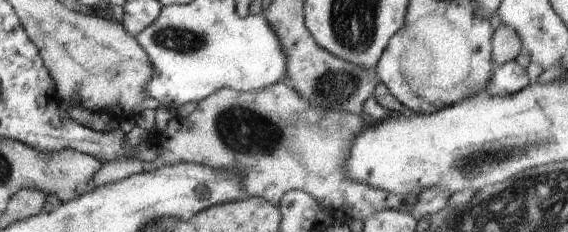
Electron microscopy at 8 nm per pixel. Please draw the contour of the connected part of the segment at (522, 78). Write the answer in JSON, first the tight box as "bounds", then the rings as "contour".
{"bounds":[485,60,529,97],"contour":[[[514,60],[504,65],[496,65],[491,69],[485,94],[490,97],[504,97],[517,94],[526,86],[529,86],[526,69]]]}

